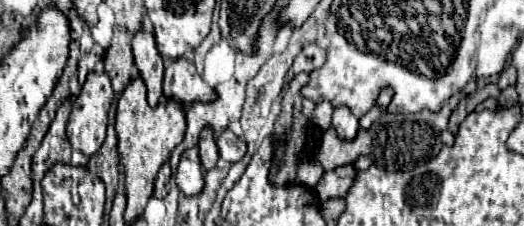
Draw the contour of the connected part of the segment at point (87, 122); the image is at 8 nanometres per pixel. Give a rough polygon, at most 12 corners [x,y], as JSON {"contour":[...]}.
{"contour":[[89,73],[67,137],[85,157],[105,141],[113,101],[105,73]]}

